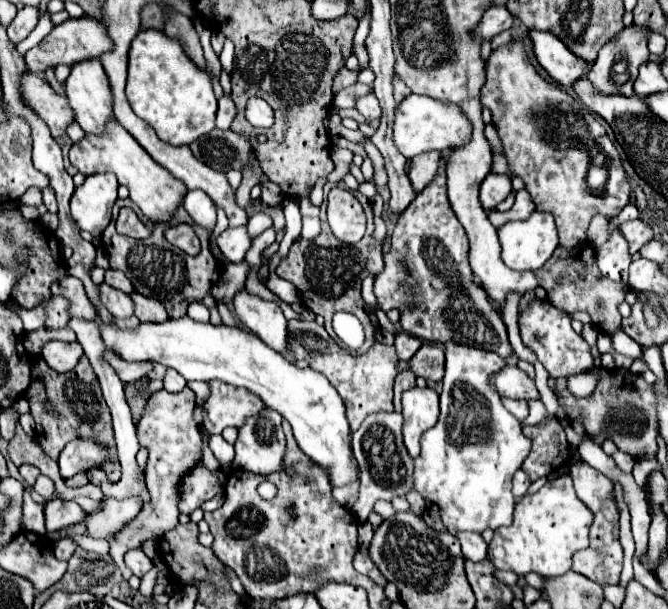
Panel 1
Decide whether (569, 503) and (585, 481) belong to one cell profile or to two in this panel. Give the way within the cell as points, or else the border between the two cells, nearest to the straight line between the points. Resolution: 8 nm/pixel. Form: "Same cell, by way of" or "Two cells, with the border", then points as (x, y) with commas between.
Two cells, with the border (567, 471), (572, 477), (578, 498), (594, 513), (594, 519), (589, 531), (589, 546), (572, 556), (573, 564), (571, 569)

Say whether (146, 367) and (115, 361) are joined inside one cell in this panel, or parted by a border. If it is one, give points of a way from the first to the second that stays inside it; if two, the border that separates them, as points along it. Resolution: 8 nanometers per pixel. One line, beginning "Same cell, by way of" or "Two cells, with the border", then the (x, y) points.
Same cell, by way of (142, 369)

